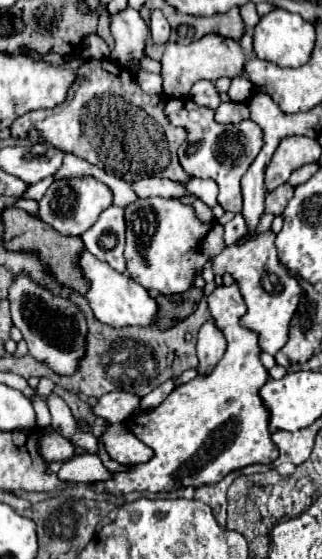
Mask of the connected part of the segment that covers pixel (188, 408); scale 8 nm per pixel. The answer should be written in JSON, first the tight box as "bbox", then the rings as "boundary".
{"bbox":[93,285,279,495],"boundary":[[[221,285],[209,295],[209,313],[215,323],[215,327],[221,329],[221,333],[227,339],[227,349],[225,357],[217,363],[211,375],[207,377],[195,377],[193,381],[177,387],[171,391],[171,395],[155,409],[147,411],[145,415],[133,415],[125,423],[127,427],[155,451],[155,457],[147,463],[133,465],[131,471],[127,473],[115,473],[113,479],[95,483],[93,487],[99,493],[111,493],[111,495],[125,495],[131,491],[173,491],[173,489],[183,489],[183,487],[201,487],[201,485],[213,485],[219,483],[227,473],[243,469],[253,463],[273,463],[279,455],[275,443],[271,441],[269,433],[269,415],[267,407],[263,407],[263,399],[259,399],[259,387],[267,383],[269,373],[261,365],[261,347],[259,347],[259,335],[255,331],[243,327],[239,319],[247,313],[247,307],[243,303],[243,297],[239,293],[239,287],[233,285]]]}

